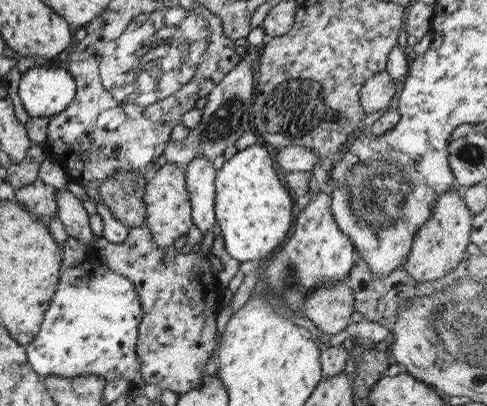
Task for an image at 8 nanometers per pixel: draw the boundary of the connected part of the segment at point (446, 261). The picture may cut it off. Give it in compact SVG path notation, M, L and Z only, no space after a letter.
M446 189L434 199L434 205L430 207L431 217L418 227L418 231L412 239L410 251L403 261L402 268L414 279L416 283L434 281L444 277L448 271L452 271L469 253L469 235L471 232L471 217L466 203L456 189Z

